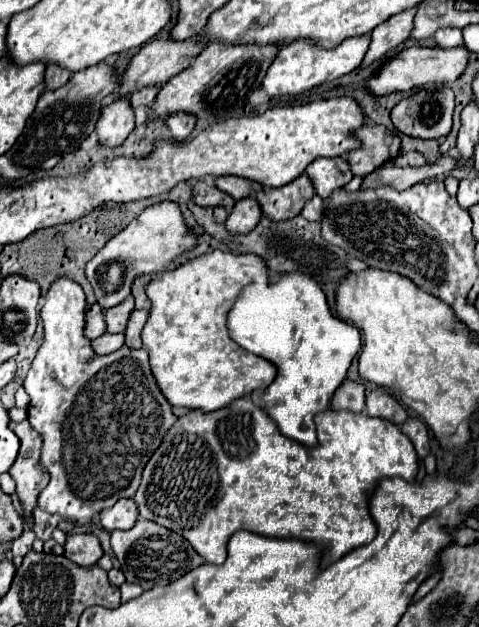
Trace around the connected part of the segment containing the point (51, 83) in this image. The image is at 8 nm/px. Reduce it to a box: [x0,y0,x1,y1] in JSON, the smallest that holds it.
[44,66,70,90]

